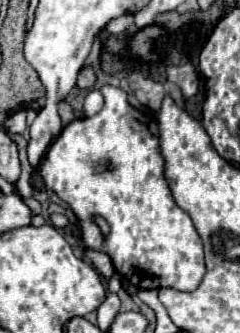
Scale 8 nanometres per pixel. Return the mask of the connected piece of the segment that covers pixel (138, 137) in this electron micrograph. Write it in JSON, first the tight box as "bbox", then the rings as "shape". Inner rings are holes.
{"bbox":[40,84,206,292],"shape":[[[106,84],[100,88],[100,92],[104,96],[104,108],[90,118],[80,118],[64,126],[40,162],[40,176],[44,178],[46,188],[54,190],[80,220],[84,248],[108,254],[114,270],[122,278],[140,290],[174,288],[178,292],[192,292],[200,286],[206,272],[202,240],[190,216],[174,202],[166,184],[164,160],[160,156],[158,142],[158,124],[154,116],[132,108],[124,90]],[[96,216],[102,216],[108,222],[108,234],[102,234],[100,226],[96,226]]]}

